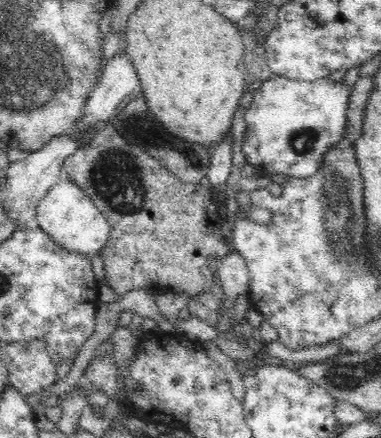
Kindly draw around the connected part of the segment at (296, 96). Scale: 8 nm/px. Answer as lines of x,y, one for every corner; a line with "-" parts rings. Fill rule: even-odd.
271,75
263,81
260,88
253,90
253,101
245,111
246,121
243,153
246,163
251,163
262,176
272,176
281,173
288,179
305,178
315,175
323,163
325,153
336,147
347,132
347,107
351,101
352,87
331,79
317,81
298,81
283,75

